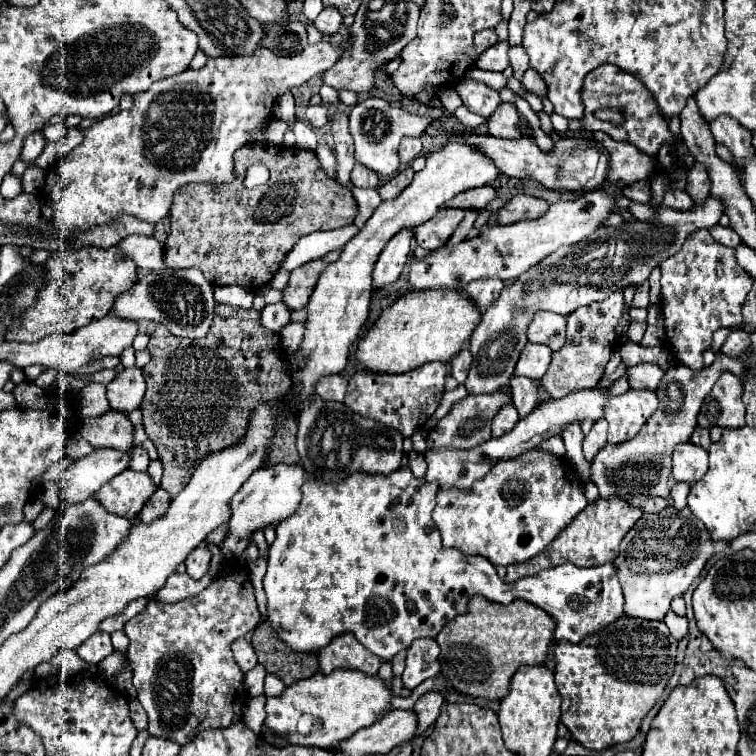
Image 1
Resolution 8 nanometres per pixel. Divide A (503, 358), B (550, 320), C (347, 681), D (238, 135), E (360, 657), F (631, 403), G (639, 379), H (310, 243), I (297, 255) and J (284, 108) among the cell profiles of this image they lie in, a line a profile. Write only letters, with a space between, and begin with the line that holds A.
A
B
C
D
E
F
G
H I
J

